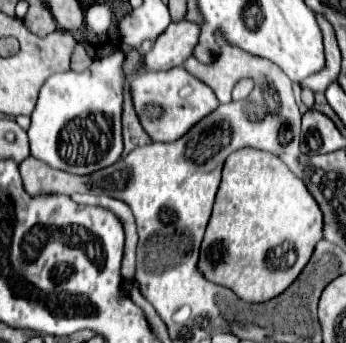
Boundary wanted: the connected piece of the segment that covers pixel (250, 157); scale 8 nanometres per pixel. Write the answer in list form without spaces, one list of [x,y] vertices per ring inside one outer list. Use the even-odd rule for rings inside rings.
[[[240,149],[226,159],[222,183],[216,195],[214,211],[200,249],[200,269],[206,279],[230,287],[246,303],[264,303],[286,291],[302,273],[314,253],[314,245],[322,237],[322,211],[306,189],[280,157],[256,149]]]

